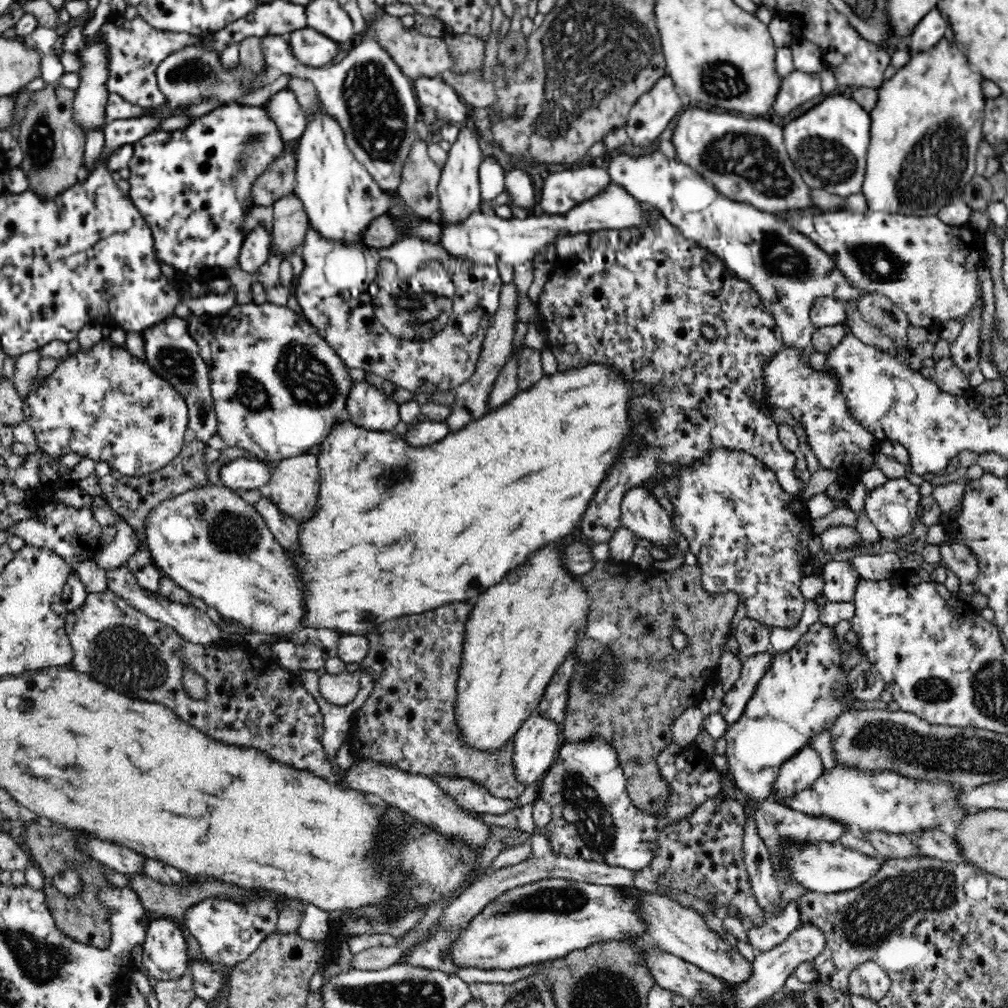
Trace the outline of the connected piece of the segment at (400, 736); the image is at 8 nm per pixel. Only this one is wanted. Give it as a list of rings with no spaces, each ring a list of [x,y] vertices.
[[[467,602],[451,603],[444,607],[421,614],[394,618],[378,624],[372,633],[366,635],[370,650],[359,664],[359,671],[376,672],[377,679],[364,704],[354,712],[347,738],[351,740],[355,761],[376,761],[390,763],[398,769],[416,775],[432,778],[434,775],[446,777],[466,777],[484,786],[496,798],[516,800],[526,786],[517,781],[513,767],[513,738],[498,752],[485,752],[463,742],[462,731],[458,729],[455,717],[457,680],[462,666],[462,643],[466,636],[466,622],[472,614],[472,606]]]

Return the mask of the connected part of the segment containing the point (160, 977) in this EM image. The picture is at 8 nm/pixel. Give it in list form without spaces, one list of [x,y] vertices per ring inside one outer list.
[[[152,916],[143,944],[142,970],[152,982],[178,980],[189,967],[188,947],[180,926],[170,918]]]

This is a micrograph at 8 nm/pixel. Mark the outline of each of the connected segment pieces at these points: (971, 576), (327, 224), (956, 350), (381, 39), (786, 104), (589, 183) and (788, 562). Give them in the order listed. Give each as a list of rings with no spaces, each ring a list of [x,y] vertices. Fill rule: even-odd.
[[[948,541],[939,544],[938,547],[941,560],[956,574],[959,581],[962,584],[974,585],[979,566],[974,553],[970,552],[970,547],[964,545],[963,542]]]
[[[328,112],[307,116],[307,128],[296,146],[296,181],[293,192],[302,201],[311,228],[330,241],[360,245],[362,232],[374,218],[386,215],[393,205],[394,193],[380,189],[374,178],[358,162],[348,146],[338,121]]]
[[[980,296],[980,302],[964,318],[961,333],[951,344],[951,358],[954,364],[964,372],[966,378],[970,378],[972,372],[981,370],[980,364],[978,363],[978,355],[983,307],[983,299]]]
[[[382,11],[373,22],[373,33],[379,45],[397,62],[400,70],[412,80],[420,77],[434,78],[440,73],[450,71],[454,66],[454,59],[450,55],[448,45],[442,38],[426,36],[414,29],[406,29],[400,17],[392,16]]]
[[[794,69],[781,80],[780,92],[776,96],[774,107],[775,120],[783,122],[821,99],[823,95],[820,75]]]
[[[592,164],[552,174],[544,180],[544,186],[542,186],[542,192],[540,192],[538,210],[551,215],[566,214],[581,202],[590,200],[590,198],[605,192],[611,182],[611,177],[605,166],[597,168]]]
[[[714,449],[697,461],[675,468],[672,475],[664,476],[657,492],[674,505],[673,523],[697,558],[702,585],[708,594],[736,592],[746,607],[747,617],[768,628],[798,626],[807,602],[800,591],[803,578],[800,568],[814,558],[808,549],[808,540],[814,534],[813,519],[802,499],[781,487],[774,470],[758,457],[740,450]]]

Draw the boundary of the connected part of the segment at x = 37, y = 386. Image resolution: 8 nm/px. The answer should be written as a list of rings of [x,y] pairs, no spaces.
[[[100,341],[98,344],[94,344],[90,350],[81,350],[66,357],[66,359],[60,361],[56,366],[56,369],[44,380],[35,380],[30,394],[23,398],[23,415],[24,422],[32,428],[36,440],[39,442],[39,448],[51,456],[58,457],[62,455],[78,454],[82,455],[84,459],[92,459],[94,462],[101,460],[108,462],[110,468],[118,470],[119,473],[126,476],[140,476],[146,475],[151,472],[160,470],[165,467],[172,459],[178,456],[181,448],[186,444],[189,438],[188,423],[189,423],[189,410],[184,400],[184,397],[180,395],[169,384],[168,381],[160,378],[144,360],[141,360],[137,356],[130,354],[126,347],[114,347],[106,341]]]

